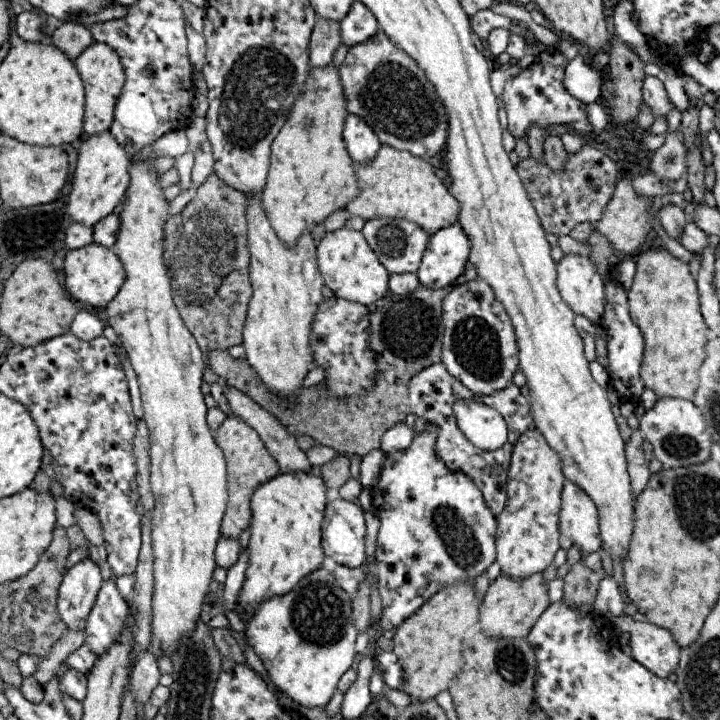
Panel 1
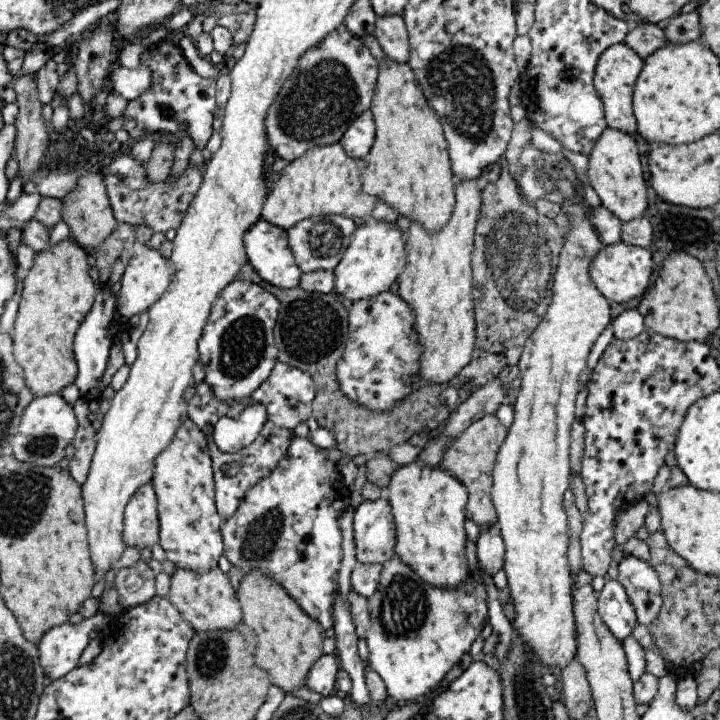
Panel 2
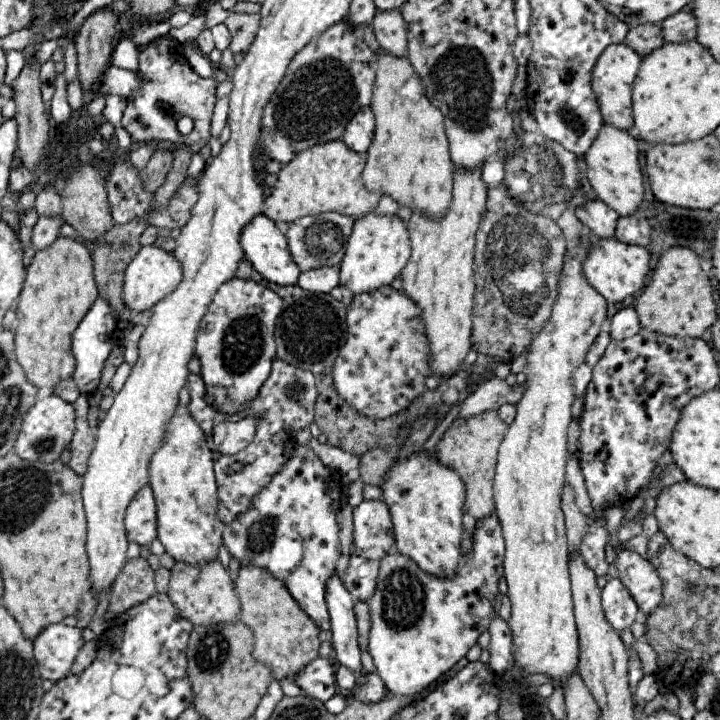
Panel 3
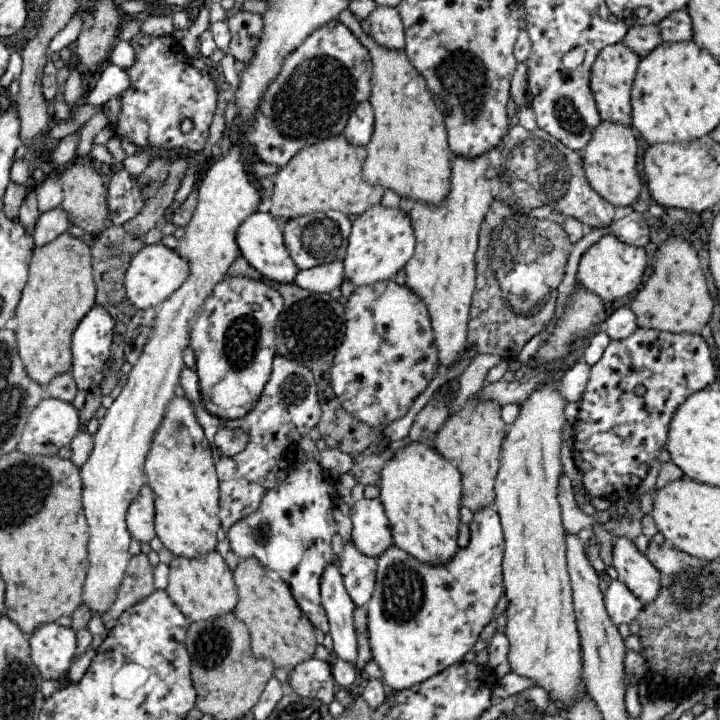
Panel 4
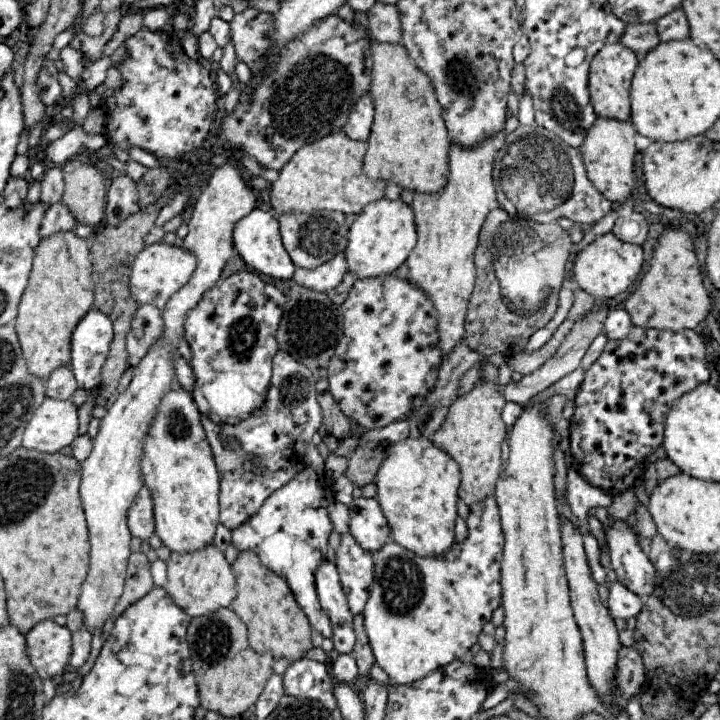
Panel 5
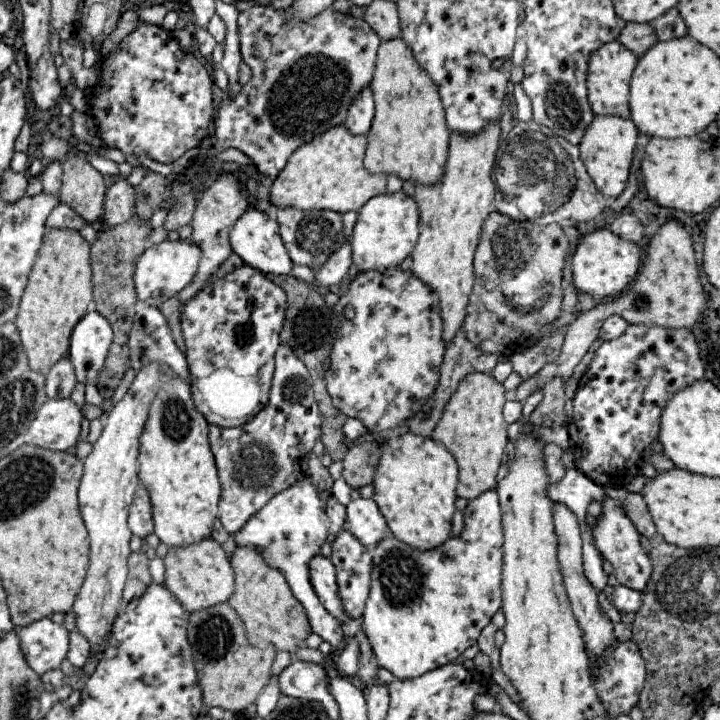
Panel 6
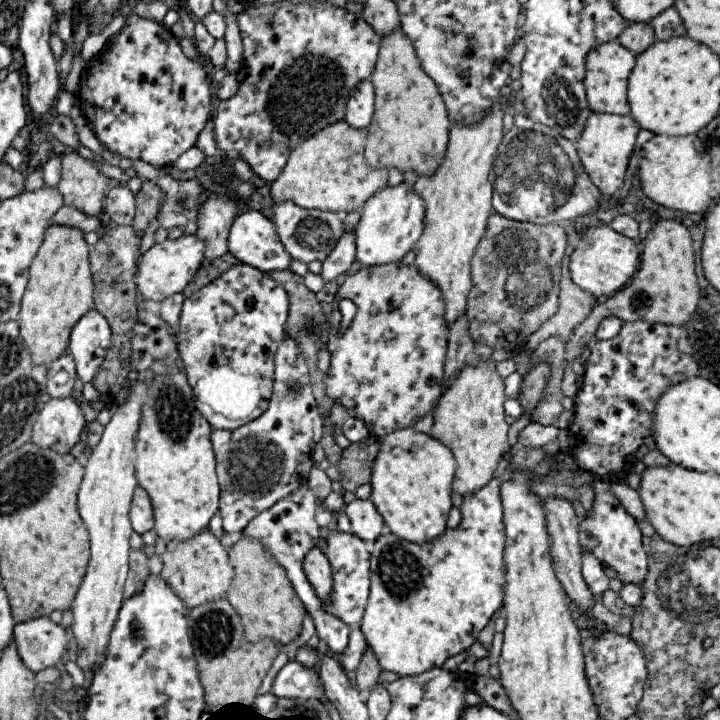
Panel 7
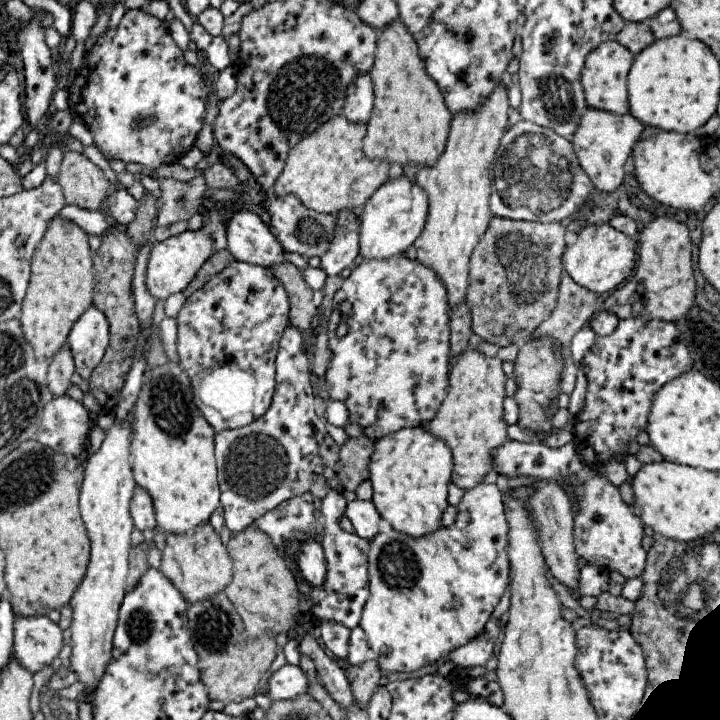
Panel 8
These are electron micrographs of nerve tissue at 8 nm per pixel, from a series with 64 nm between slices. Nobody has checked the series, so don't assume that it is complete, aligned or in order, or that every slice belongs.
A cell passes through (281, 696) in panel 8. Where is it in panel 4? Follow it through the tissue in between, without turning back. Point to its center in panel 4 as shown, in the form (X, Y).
(314, 679)

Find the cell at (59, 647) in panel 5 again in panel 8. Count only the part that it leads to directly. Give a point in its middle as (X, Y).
(37, 641)

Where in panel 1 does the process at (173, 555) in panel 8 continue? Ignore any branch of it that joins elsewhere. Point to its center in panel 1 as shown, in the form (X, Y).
(512, 607)

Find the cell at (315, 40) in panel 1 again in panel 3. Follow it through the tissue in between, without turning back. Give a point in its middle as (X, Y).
(388, 26)

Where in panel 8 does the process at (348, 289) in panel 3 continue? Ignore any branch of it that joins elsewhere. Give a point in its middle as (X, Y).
(391, 223)

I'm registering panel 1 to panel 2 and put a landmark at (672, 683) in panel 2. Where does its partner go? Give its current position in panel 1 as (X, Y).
(47, 683)

